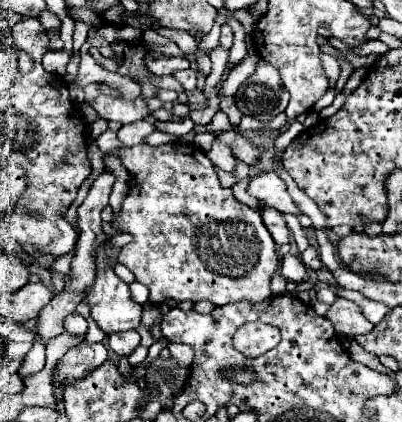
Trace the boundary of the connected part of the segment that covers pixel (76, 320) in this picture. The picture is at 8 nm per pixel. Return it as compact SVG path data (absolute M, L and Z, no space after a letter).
M72 313L72 315L68 315L68 317L64 319L64 329L66 329L70 335L80 337L80 335L84 335L84 333L88 331L88 323L86 323L86 319L84 319L82 315Z

